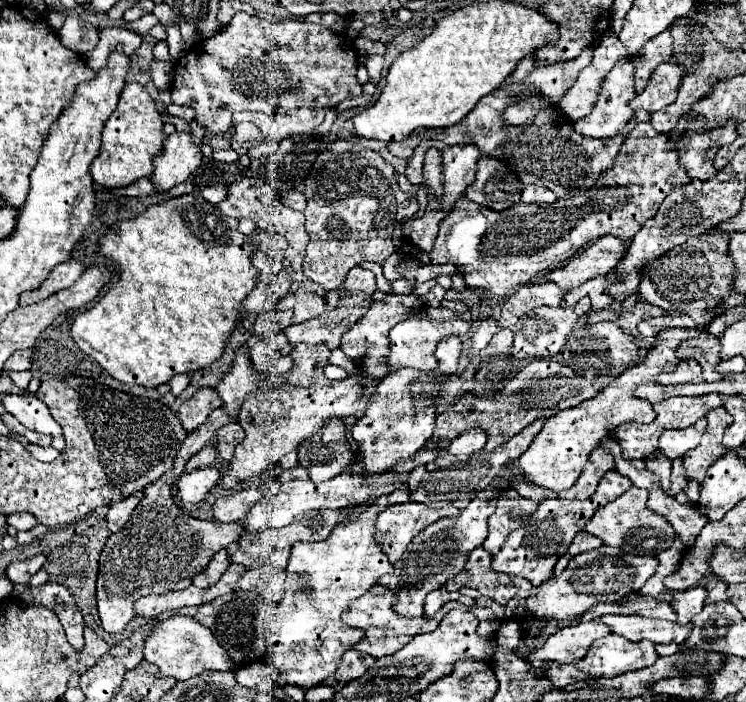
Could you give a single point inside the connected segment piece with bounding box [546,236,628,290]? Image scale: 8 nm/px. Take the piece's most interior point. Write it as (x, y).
(604, 255)

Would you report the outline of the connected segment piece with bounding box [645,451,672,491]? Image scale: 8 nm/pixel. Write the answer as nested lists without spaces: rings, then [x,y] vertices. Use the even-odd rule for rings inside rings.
[[[660,451],[649,455],[646,459],[647,469],[660,477],[662,489],[668,490],[670,487],[670,476],[672,462]]]

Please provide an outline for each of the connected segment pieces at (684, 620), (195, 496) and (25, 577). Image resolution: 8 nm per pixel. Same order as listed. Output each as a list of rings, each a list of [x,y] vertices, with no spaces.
[[[694,586],[690,590],[676,592],[670,600],[670,606],[678,614],[678,624],[688,624],[692,620],[692,616],[702,612],[706,596],[708,596],[708,592],[702,586]]]
[[[198,468],[194,472],[182,474],[178,478],[178,490],[182,500],[186,502],[200,502],[206,498],[206,492],[214,488],[218,482],[220,472],[216,468]]]
[[[43,554],[32,556],[28,560],[20,560],[8,566],[6,578],[12,580],[12,584],[30,584],[30,578],[42,568],[46,561]]]

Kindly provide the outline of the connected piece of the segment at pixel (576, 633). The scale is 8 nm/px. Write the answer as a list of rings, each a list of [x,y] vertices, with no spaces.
[[[590,620],[590,622],[580,622],[576,626],[570,628],[562,628],[560,632],[552,634],[542,648],[532,650],[526,660],[530,660],[530,664],[536,668],[538,676],[542,676],[542,662],[560,662],[560,664],[570,664],[574,660],[584,658],[586,650],[590,648],[590,644],[602,636],[606,636],[610,632],[610,628],[606,628],[606,624],[602,624],[600,620]]]

